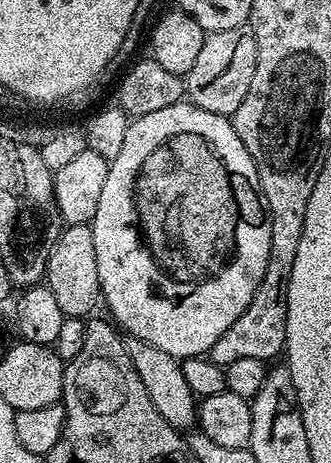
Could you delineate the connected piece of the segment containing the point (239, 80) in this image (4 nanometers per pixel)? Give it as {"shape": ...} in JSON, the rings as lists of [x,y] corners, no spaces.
{"shape":[[[229,27],[229,31],[208,33],[193,67],[185,74],[186,100],[205,111],[230,118],[241,107],[241,99],[249,95],[253,71],[257,71],[257,39],[249,27]]]}

